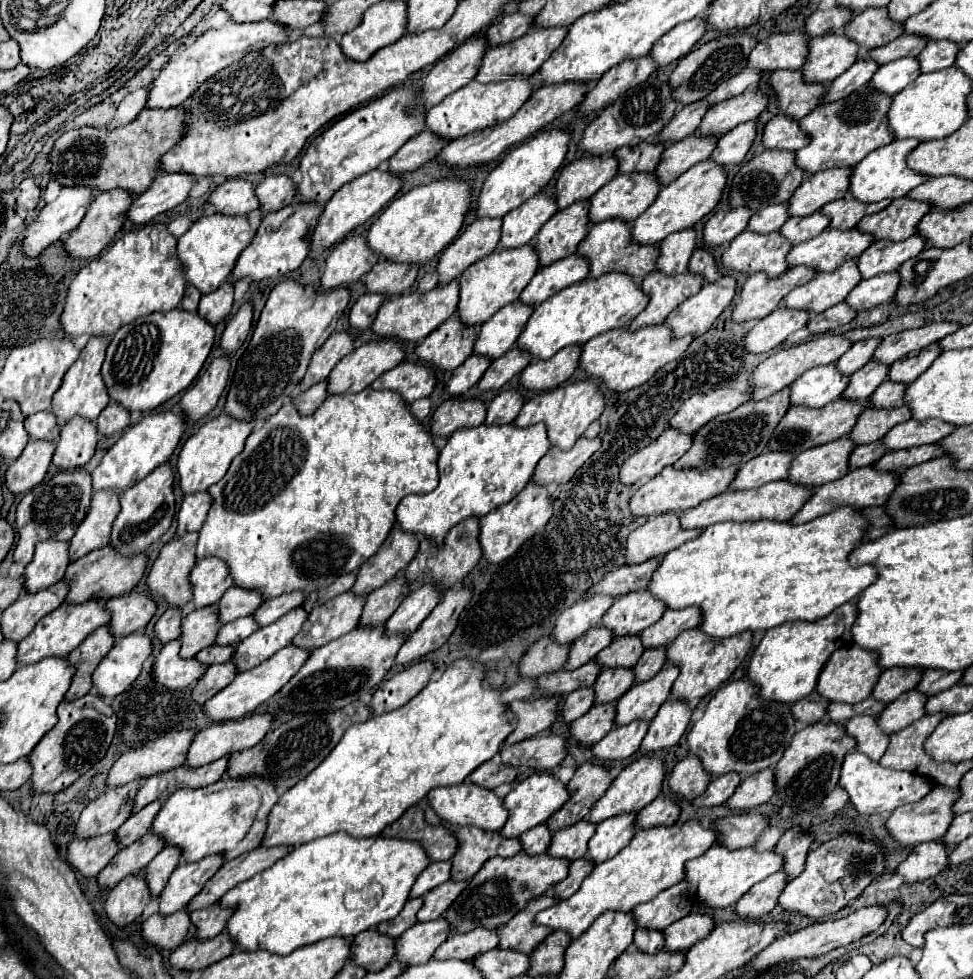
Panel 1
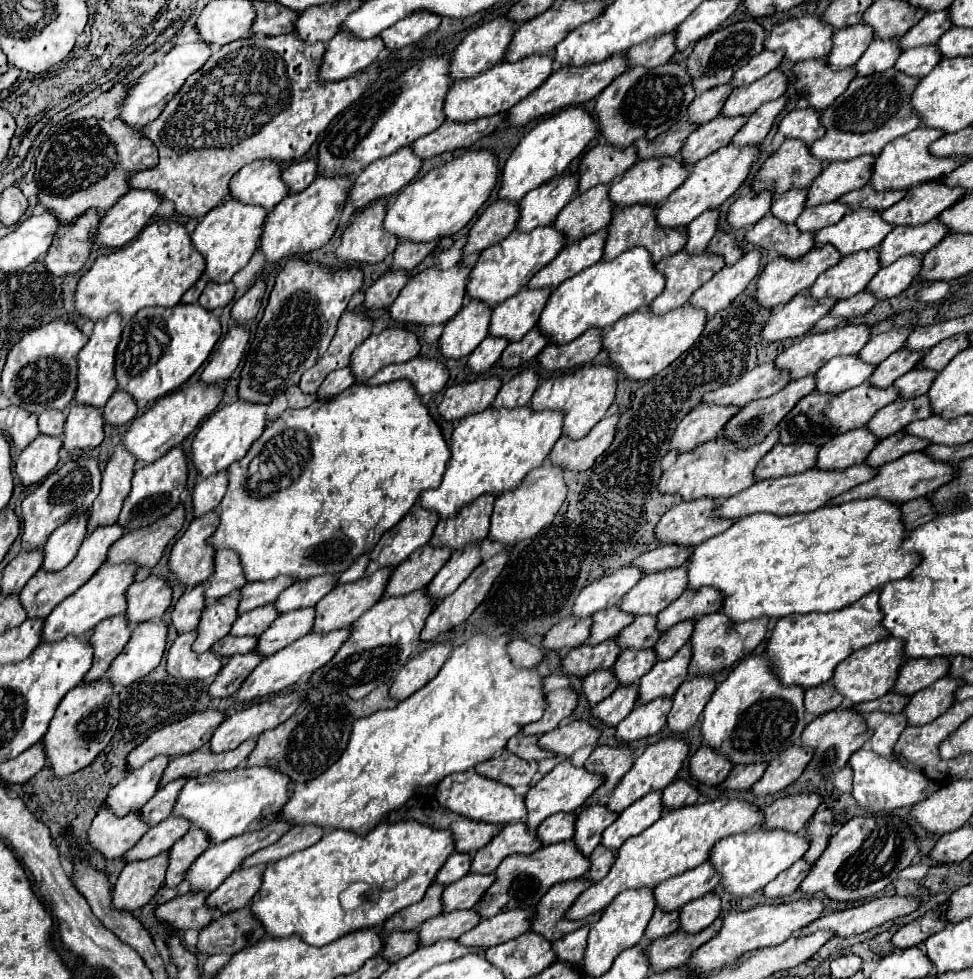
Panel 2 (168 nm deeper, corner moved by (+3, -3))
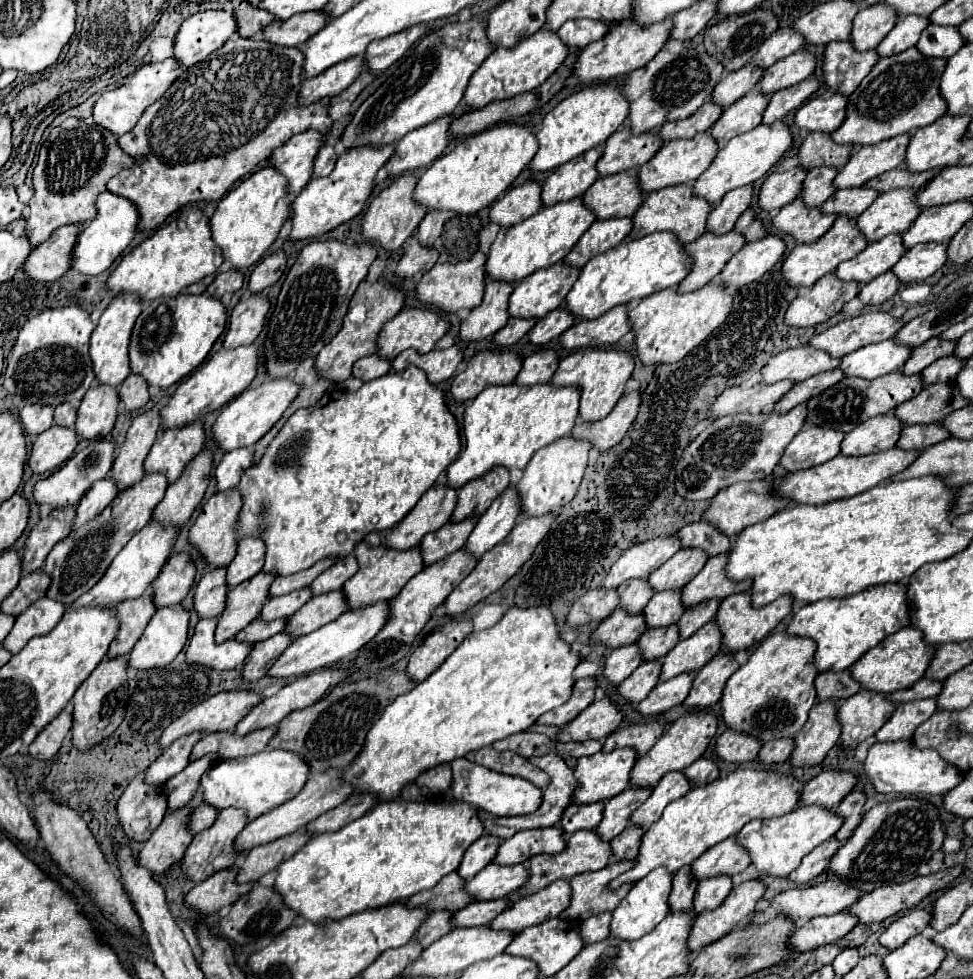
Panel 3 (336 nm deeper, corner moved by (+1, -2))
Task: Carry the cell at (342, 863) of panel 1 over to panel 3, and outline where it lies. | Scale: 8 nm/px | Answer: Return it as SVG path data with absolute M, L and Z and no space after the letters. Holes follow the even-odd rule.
M386 801L386 803L380 803L376 805L372 811L368 811L364 817L348 823L346 827L342 827L340 831L334 831L334 833L322 833L322 835L316 835L312 837L294 857L290 857L288 861L280 863L276 867L276 881L274 881L274 887L278 889L278 893L282 893L282 899L286 901L286 905L290 905L290 909L294 909L294 913L298 913L298 917L304 917L306 921L312 921L312 923L326 923L328 919L332 921L340 921L344 917L350 917L354 913L362 913L362 911L368 911L368 909L378 909L378 907L386 907L390 903L400 903L408 897L412 897L414 893L420 893L420 891L426 891L430 887L434 887L444 875L452 873L458 869L460 861L462 861L462 855L466 851L468 845L472 845L482 833L484 833L484 825L482 821L476 817L476 807L468 805L468 803L460 803L460 801L452 801L452 803L414 803L414 801Z

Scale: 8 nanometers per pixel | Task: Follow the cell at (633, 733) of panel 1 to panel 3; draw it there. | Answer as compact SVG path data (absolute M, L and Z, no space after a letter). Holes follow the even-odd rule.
M682 673L670 681L658 683L650 695L640 701L638 705L638 713L646 719L646 717L658 717L662 713L666 713L668 709L682 705L684 699L688 697L688 691L692 687L694 681L694 673Z

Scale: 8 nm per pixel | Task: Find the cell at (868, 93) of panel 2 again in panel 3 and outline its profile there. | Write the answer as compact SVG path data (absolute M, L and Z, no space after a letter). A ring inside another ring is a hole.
M914 47L904 53L880 59L862 79L860 87L848 97L846 119L832 133L832 141L840 145L874 145L934 123L946 113L946 103L938 93L938 83L944 65L944 59L924 57Z

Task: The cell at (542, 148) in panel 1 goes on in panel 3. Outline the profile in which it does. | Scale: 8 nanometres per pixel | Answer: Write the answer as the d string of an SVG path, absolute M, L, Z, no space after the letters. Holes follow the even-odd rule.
M592 85L570 95L558 103L542 121L538 131L534 131L538 141L538 153L528 163L530 171L554 171L560 165L580 157L588 149L604 145L604 141L624 125L628 117L628 101L620 93L618 85Z

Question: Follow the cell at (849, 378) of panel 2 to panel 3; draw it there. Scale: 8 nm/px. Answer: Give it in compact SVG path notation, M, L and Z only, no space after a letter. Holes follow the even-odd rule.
M888 339L844 355L840 359L838 369L842 369L846 377L874 379L874 377L882 377L886 373L898 371L908 359L910 351L912 351L910 347L896 345L892 339Z

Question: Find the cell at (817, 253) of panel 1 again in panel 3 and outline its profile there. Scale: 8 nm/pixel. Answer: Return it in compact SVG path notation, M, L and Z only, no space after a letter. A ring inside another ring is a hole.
M896 189L878 195L878 199L856 219L856 225L868 243L880 241L890 233L906 231L920 213L912 199L914 189Z

